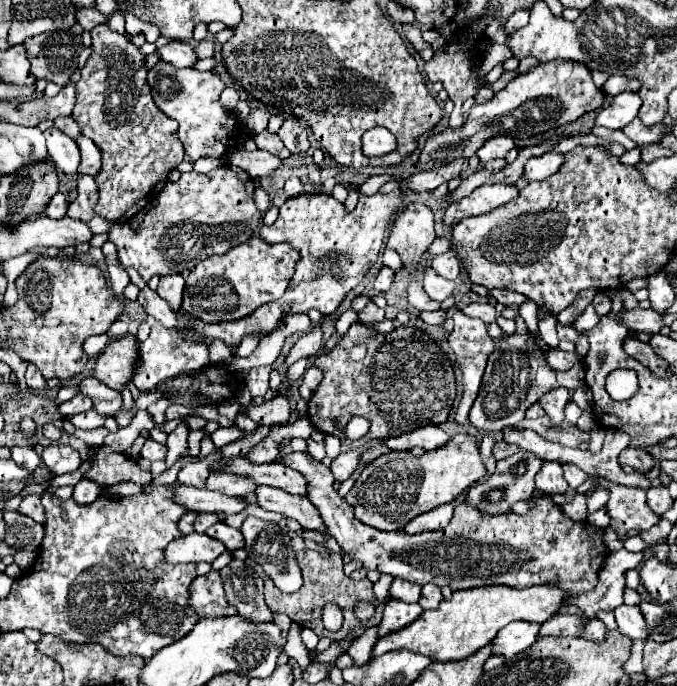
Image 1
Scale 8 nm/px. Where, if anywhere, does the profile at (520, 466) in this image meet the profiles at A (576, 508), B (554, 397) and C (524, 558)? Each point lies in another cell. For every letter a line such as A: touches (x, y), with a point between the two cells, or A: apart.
A: apart
B: apart
C: touches (483, 511)

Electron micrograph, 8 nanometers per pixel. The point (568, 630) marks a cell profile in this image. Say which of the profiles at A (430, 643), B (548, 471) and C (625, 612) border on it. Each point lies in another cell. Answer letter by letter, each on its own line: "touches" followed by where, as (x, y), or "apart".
A: touches (549, 618)
B: apart
C: apart

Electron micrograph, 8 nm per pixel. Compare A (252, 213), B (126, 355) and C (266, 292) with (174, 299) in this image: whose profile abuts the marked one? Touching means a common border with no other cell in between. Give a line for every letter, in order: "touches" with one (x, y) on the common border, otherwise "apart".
A: touches (170, 274)
B: apart
C: touches (182, 294)

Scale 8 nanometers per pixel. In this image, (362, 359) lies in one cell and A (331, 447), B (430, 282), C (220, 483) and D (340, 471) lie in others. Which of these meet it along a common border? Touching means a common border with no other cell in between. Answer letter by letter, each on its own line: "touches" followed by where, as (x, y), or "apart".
A: touches (337, 438)
B: apart
C: apart
D: touches (352, 449)

